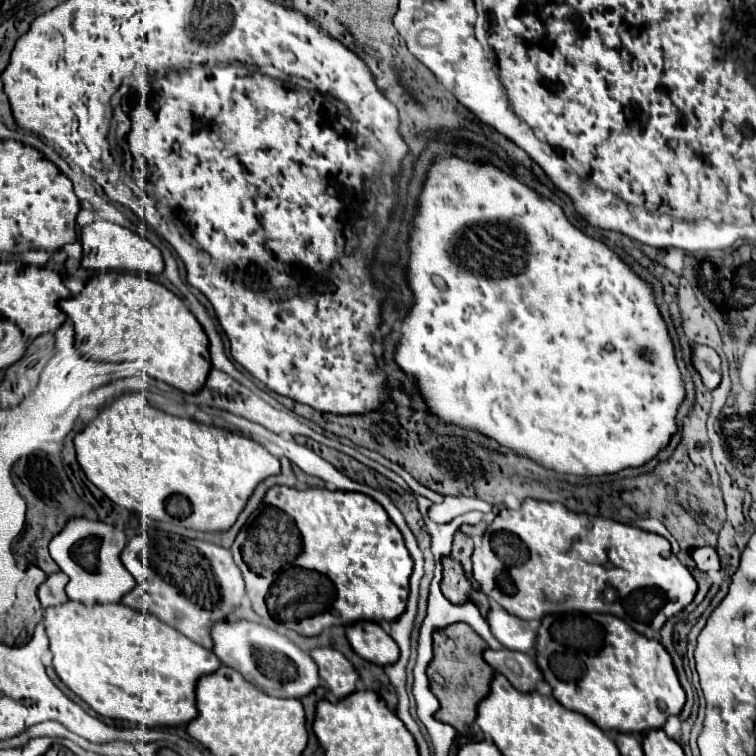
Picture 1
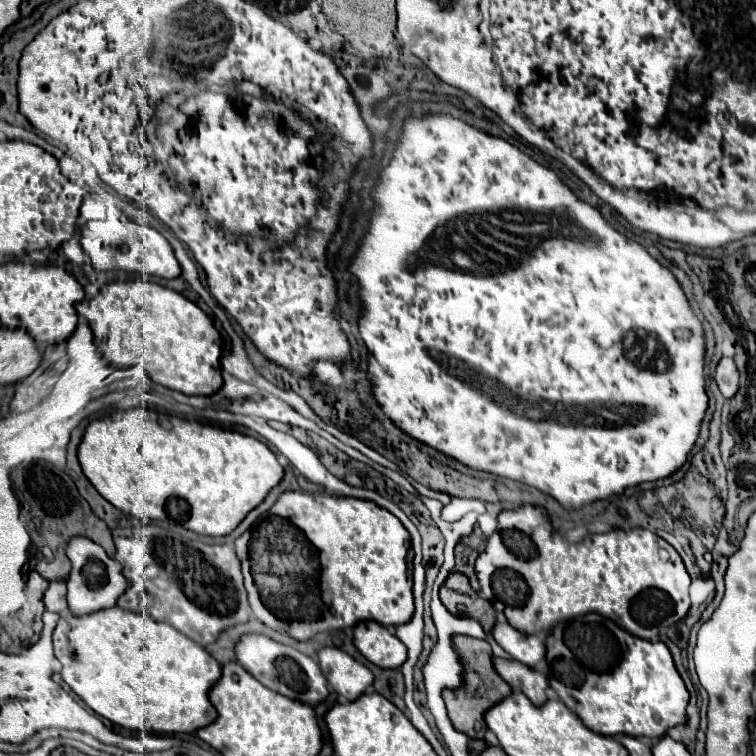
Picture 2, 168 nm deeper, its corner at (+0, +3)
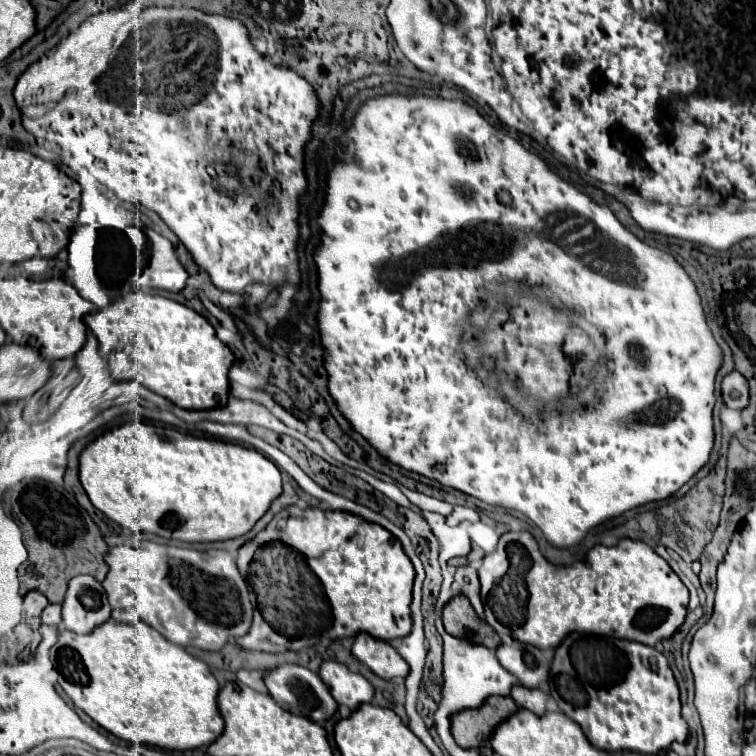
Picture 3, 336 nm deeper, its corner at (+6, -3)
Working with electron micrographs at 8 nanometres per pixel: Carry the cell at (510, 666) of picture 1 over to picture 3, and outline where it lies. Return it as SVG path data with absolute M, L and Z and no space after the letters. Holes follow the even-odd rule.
M512 686L510 696L514 698L514 702L520 708L526 708L538 716L542 716L546 712L546 702L548 702L548 694L540 688L526 688L526 686Z

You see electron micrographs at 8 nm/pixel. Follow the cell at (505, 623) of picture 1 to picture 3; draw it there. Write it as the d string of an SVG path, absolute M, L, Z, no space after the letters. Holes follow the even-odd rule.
M502 642L496 648L496 656L500 664L512 672L522 686L528 688L544 688L550 678L550 662L552 650L540 650L522 642Z

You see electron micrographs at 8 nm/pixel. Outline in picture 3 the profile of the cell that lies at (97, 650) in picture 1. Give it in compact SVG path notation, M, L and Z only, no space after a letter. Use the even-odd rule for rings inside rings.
M108 620L104 624L100 624L98 628L94 628L90 634L86 636L78 636L70 630L60 630L58 634L58 642L50 648L50 660L54 664L54 668L58 670L60 678L58 678L58 684L62 686L62 690L72 698L74 706L84 710L98 726L102 726L104 730L108 730L110 734L122 738L122 740L136 744L146 744L146 746L158 746L158 748L166 748L166 750L190 750L190 748L198 748L198 746L208 746L212 740L216 740L220 736L220 732L224 730L224 720L218 712L218 706L216 706L216 694L220 690L216 678L212 676L212 672L208 670L208 666L190 656L182 646L166 640L162 634L158 634L152 626L148 624L120 624L120 622L114 622L114 620Z

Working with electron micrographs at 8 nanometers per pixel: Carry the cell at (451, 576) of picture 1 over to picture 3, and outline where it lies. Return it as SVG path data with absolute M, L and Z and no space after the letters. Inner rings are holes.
M464 594L454 596L444 606L442 620L444 620L446 632L452 636L476 640L478 644L482 644L486 648L496 648L500 644L500 638L494 632L494 628L490 624L486 624L482 618L478 618L478 614L474 612L474 608L470 606L470 602Z

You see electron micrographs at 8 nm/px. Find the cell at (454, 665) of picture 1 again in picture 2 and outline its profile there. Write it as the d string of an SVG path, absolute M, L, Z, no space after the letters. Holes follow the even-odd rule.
M456 636L454 642L458 644L458 650L462 654L462 664L464 664L464 680L466 684L458 690L444 690L444 702L448 708L448 716L454 724L454 728L462 734L466 734L468 738L484 738L486 734L486 722L484 722L484 714L486 710L490 710L494 704L498 704L500 700L504 700L506 696L510 696L512 688L500 678L500 674L494 670L494 662L492 662L492 648L486 640L476 640L476 638L468 638L468 636Z

